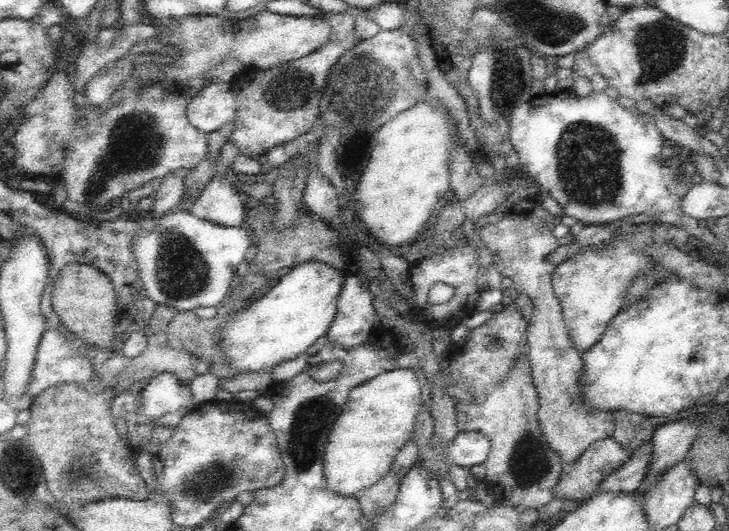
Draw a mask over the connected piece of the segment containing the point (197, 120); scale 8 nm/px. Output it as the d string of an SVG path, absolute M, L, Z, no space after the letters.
M209 80L206 88L194 91L186 109L191 125L205 133L220 130L236 116L236 99L232 84Z

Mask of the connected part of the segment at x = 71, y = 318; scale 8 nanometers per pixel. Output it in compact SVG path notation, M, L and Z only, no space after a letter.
M68 264L56 277L51 295L59 322L75 334L78 343L94 345L99 349L113 349L118 343L118 334L114 332L120 320L116 291L111 278L102 270L88 264Z

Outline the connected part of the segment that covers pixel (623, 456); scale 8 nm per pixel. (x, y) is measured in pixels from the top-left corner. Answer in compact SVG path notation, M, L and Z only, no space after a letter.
M613 437L603 438L592 443L574 462L564 462L560 480L554 488L557 498L575 500L578 503L588 500L596 494L604 477L610 476L610 473L618 470L628 460L630 453Z

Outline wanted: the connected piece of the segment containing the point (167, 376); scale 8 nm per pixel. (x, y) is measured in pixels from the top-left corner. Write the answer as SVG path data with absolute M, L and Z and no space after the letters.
M162 372L148 381L138 399L139 411L144 416L158 419L188 406L193 398L189 386L182 385L176 374Z

